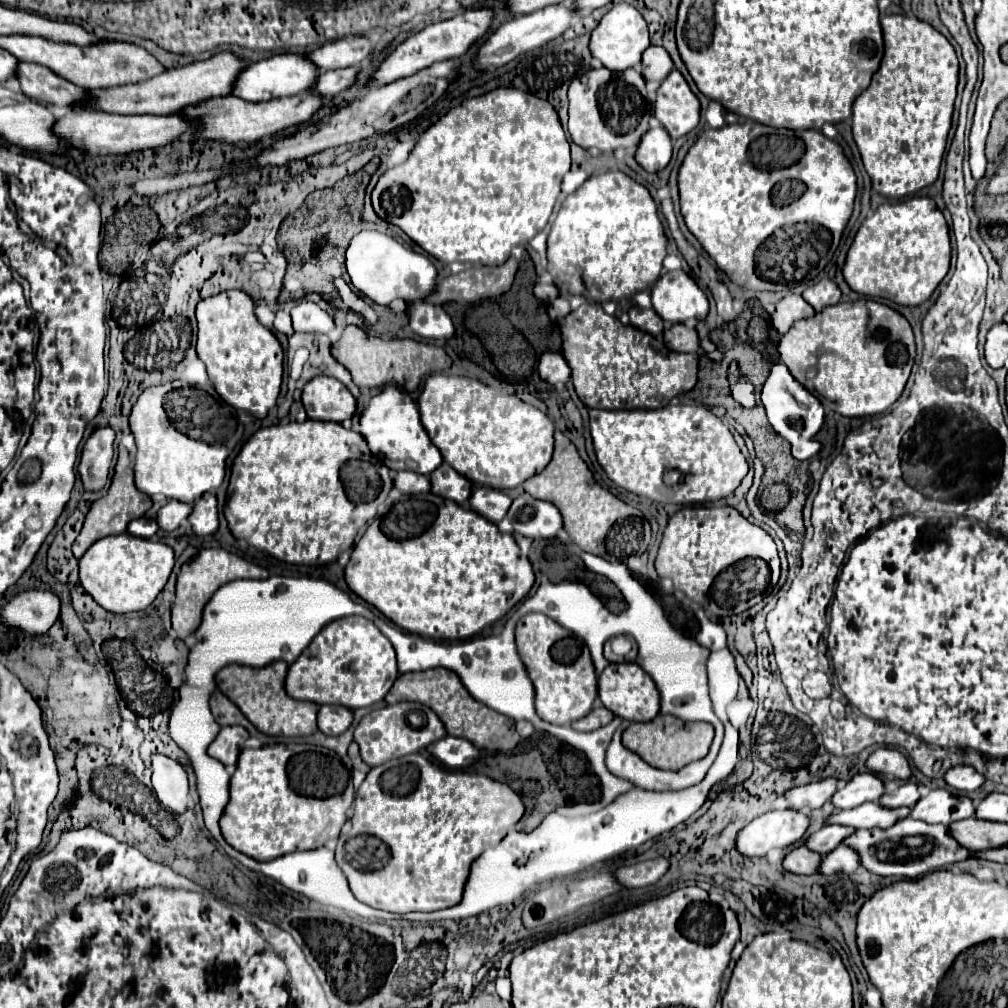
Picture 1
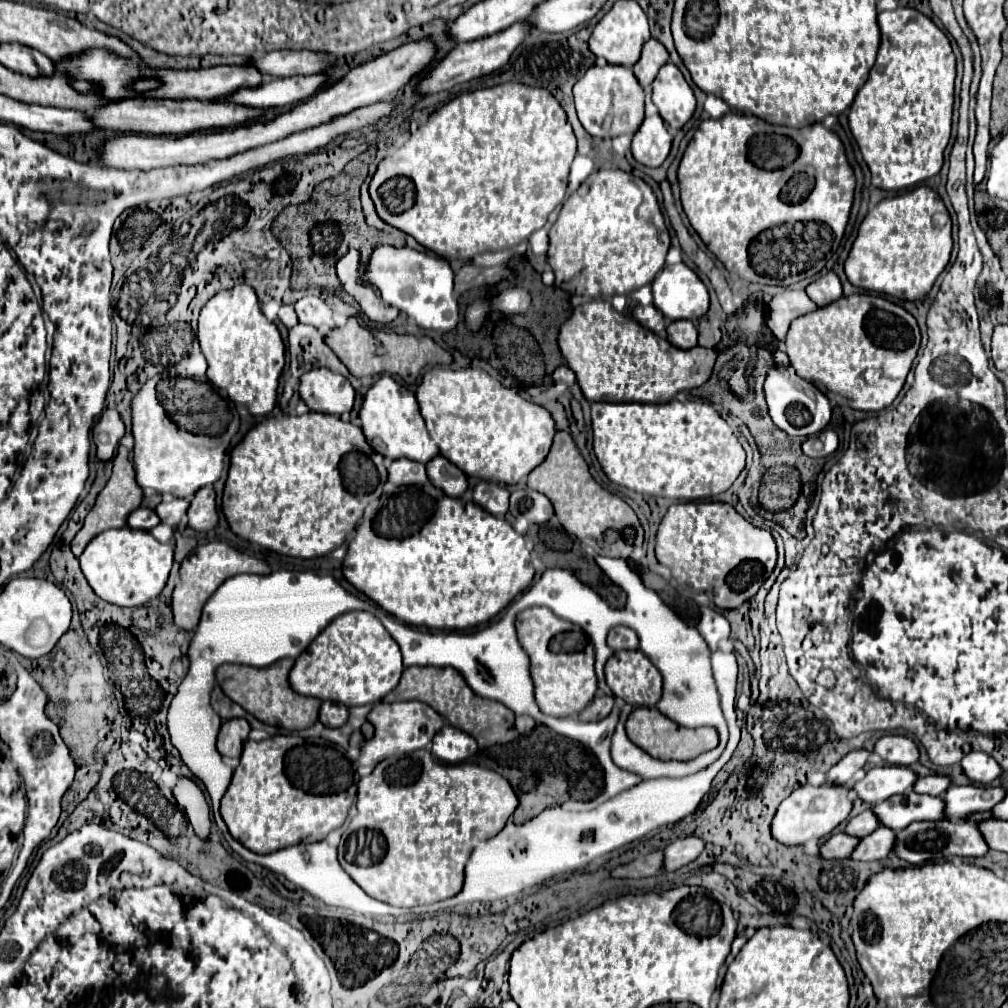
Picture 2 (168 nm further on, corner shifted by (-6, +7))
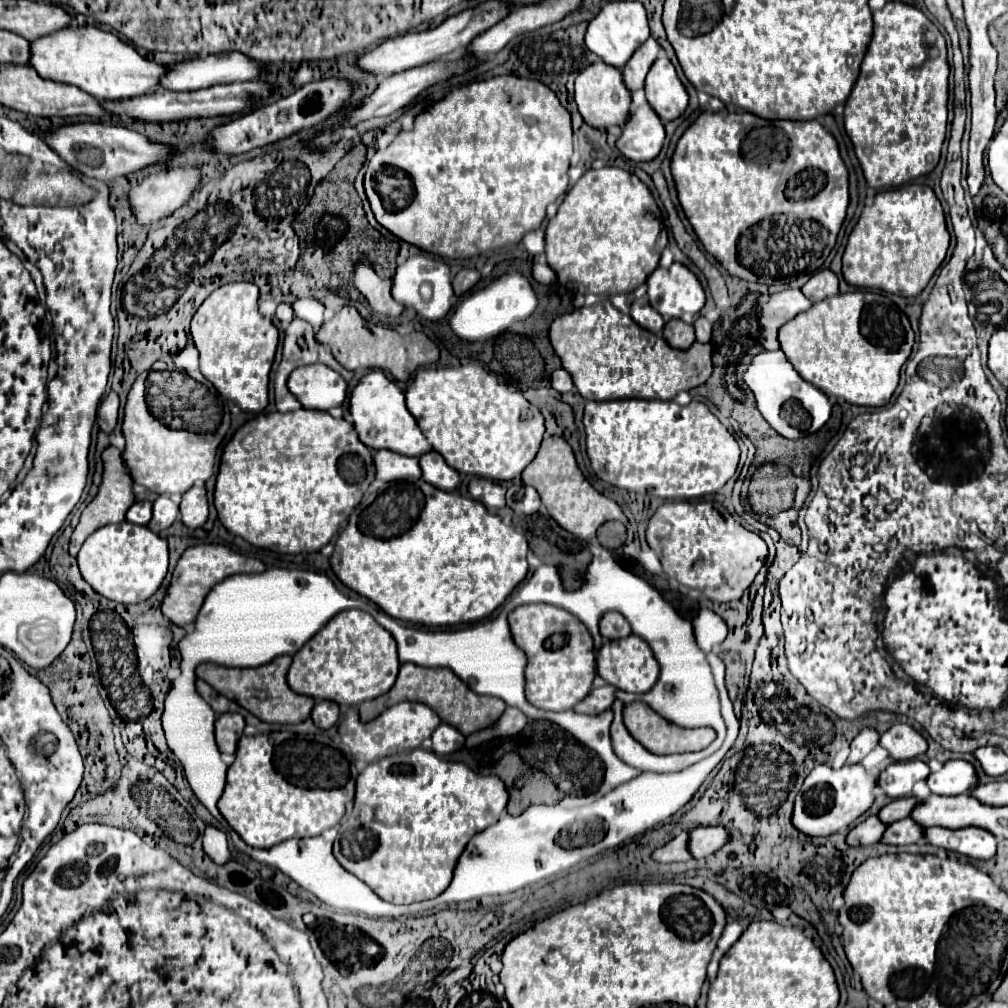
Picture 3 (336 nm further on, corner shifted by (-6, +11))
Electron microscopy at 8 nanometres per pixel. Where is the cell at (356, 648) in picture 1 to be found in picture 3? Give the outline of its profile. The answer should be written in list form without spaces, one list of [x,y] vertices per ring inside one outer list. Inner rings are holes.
[[[349,609],[335,615],[295,653],[287,683],[295,693],[313,699],[329,699],[347,707],[387,693],[397,679],[397,671],[397,645],[391,633],[387,633],[387,629],[383,629],[369,613]]]

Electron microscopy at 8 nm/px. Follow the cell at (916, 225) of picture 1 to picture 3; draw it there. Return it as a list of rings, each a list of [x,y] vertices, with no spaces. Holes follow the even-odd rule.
[[[905,185],[877,193],[871,207],[865,207],[849,235],[842,257],[842,275],[849,285],[881,289],[901,297],[917,297],[943,263],[949,249],[945,213],[927,185]]]

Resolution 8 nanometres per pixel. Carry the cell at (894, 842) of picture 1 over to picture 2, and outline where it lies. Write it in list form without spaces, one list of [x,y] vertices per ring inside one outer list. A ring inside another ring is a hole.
[[[923,821],[923,823],[915,823],[903,831],[897,831],[897,843],[895,843],[897,857],[901,857],[913,865],[941,861],[943,857],[949,857],[949,855],[983,857],[987,851],[989,851],[989,845],[985,843],[979,827],[971,825],[967,821]]]

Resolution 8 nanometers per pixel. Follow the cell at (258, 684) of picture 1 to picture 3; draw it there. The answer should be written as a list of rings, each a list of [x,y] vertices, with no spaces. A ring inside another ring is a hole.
[[[281,655],[267,665],[255,669],[237,669],[237,667],[223,667],[215,663],[203,663],[197,667],[197,677],[205,679],[213,689],[217,689],[227,699],[239,703],[243,709],[253,713],[257,719],[267,723],[303,723],[311,717],[311,709],[315,705],[313,697],[299,695],[291,691],[285,677],[291,667],[291,657]]]

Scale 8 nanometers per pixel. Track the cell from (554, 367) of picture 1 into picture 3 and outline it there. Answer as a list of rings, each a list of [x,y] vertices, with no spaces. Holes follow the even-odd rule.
[[[555,369],[551,375],[551,385],[553,389],[557,389],[559,393],[567,393],[573,389],[573,379],[565,369]]]

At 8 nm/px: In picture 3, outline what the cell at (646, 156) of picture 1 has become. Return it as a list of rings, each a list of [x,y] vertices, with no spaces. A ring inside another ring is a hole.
[[[644,85],[643,89],[632,92],[631,98],[631,109],[639,109],[635,109],[625,123],[623,133],[617,139],[617,147],[633,161],[651,161],[663,149],[665,127],[659,115],[649,105],[644,105],[647,104]]]

